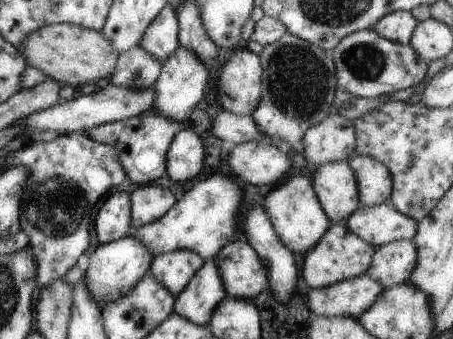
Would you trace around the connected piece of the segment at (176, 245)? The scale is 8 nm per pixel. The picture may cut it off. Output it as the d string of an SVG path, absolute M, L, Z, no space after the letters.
M228 173L224 176L211 175L196 184L182 196L166 214L153 223L145 224L129 234L145 244L155 257L160 253L186 249L210 259L234 238L238 220L238 206L243 193L238 186L238 176Z

